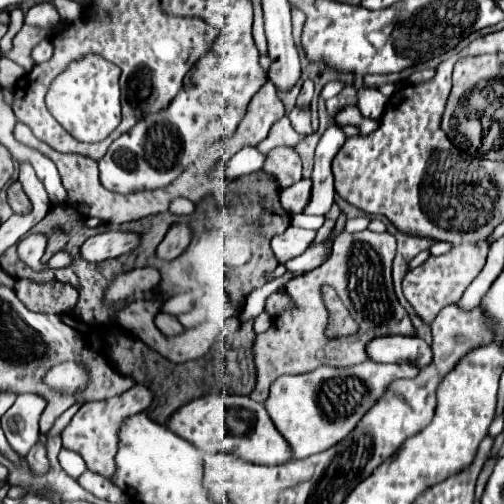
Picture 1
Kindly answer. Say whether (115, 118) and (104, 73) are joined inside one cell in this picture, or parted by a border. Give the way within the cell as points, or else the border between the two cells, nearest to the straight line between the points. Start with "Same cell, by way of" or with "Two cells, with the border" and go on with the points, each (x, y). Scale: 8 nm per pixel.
Same cell, by way of (111, 119), (110, 107)

